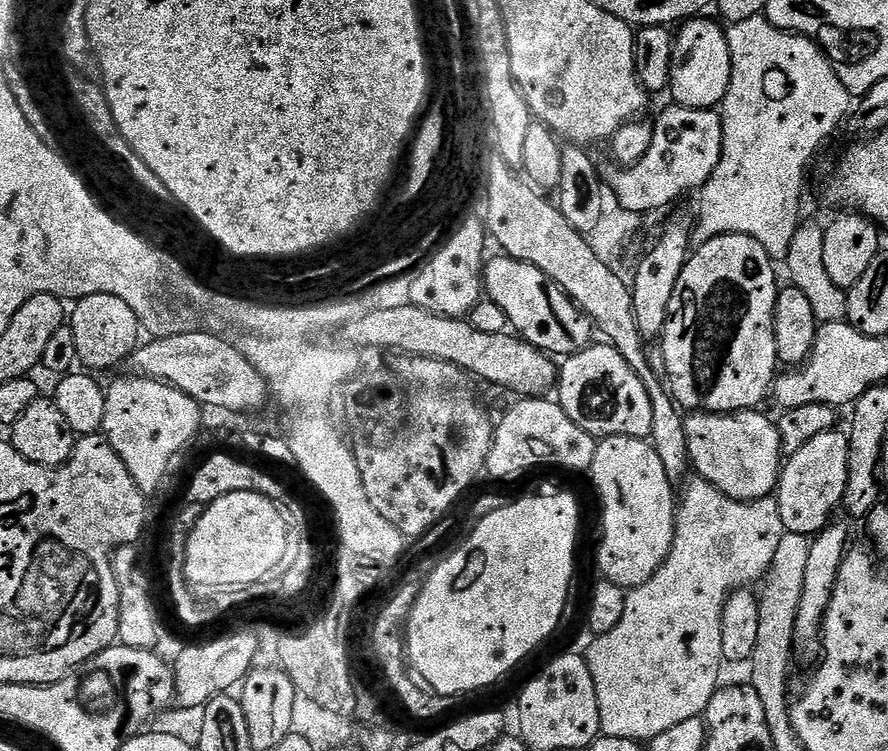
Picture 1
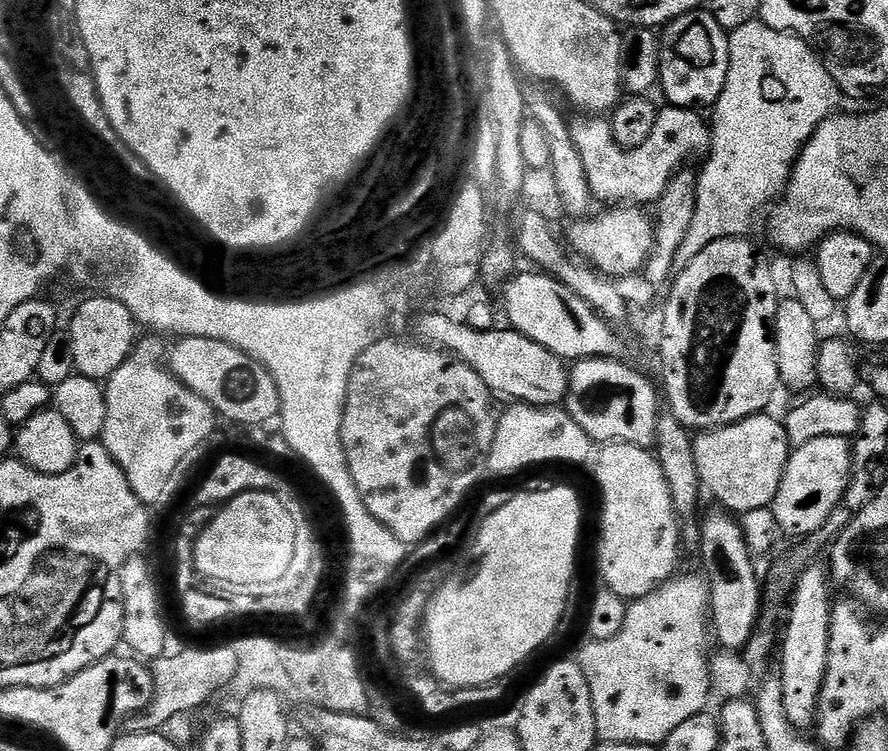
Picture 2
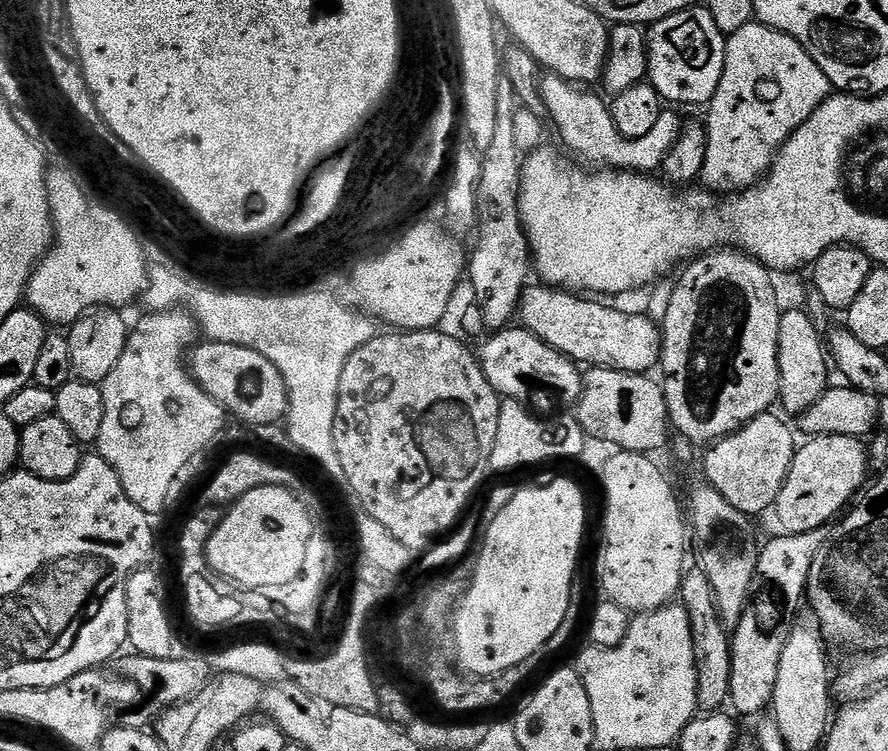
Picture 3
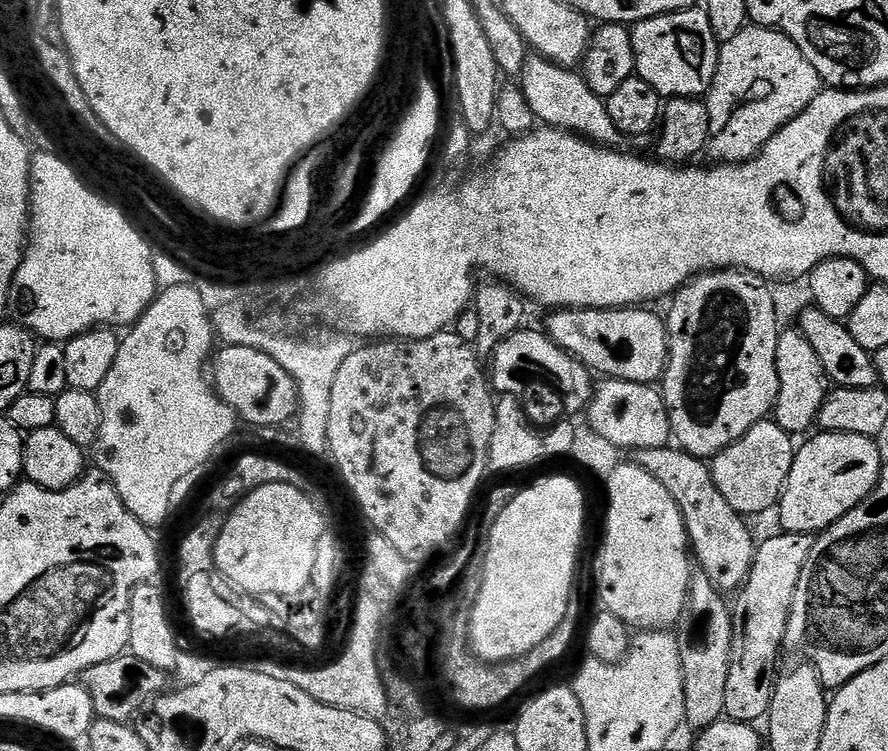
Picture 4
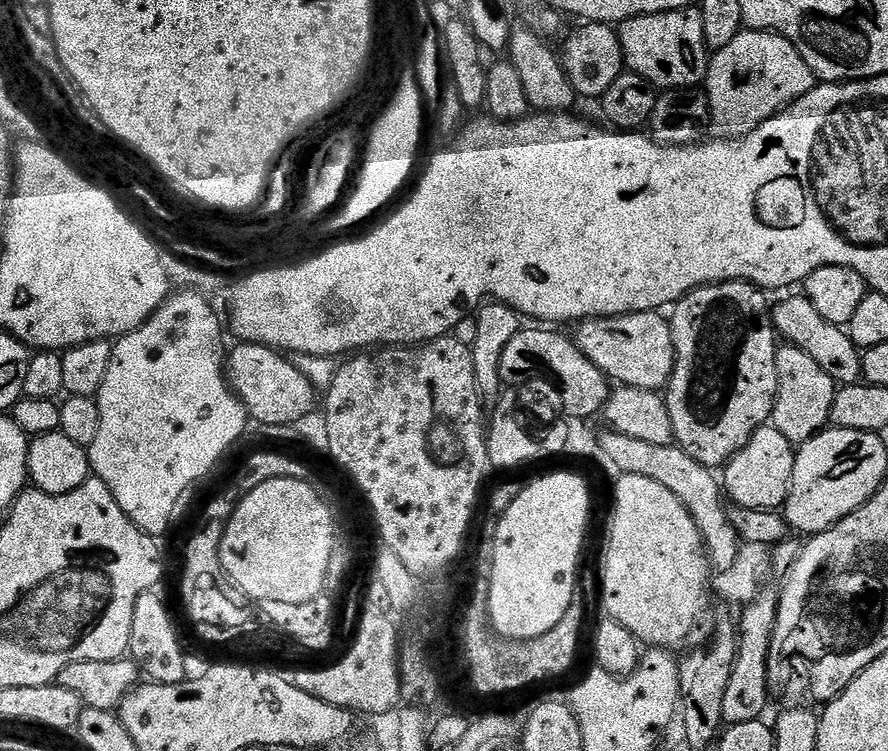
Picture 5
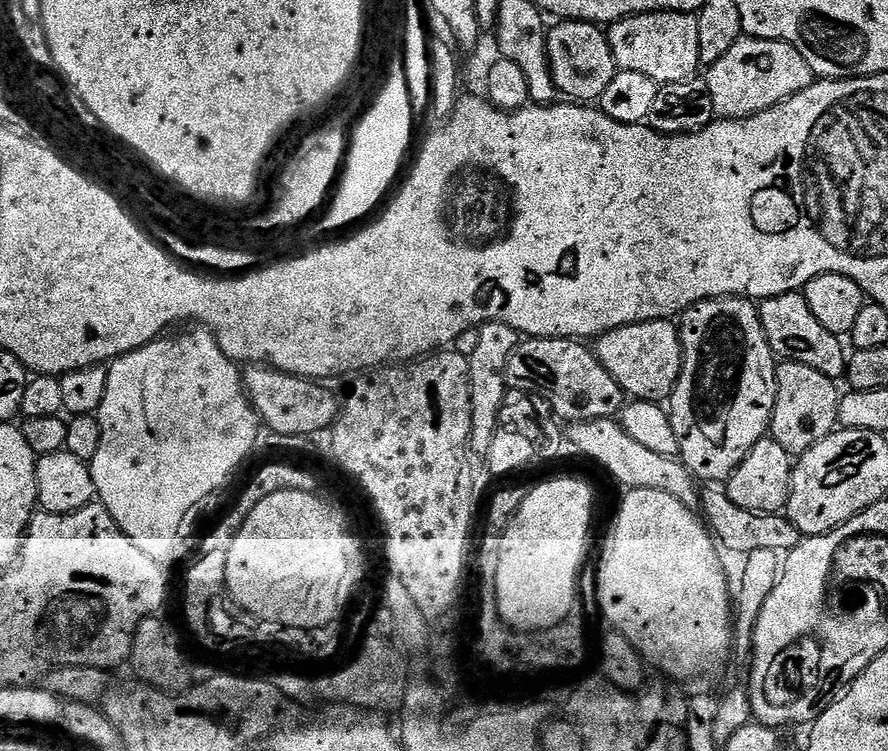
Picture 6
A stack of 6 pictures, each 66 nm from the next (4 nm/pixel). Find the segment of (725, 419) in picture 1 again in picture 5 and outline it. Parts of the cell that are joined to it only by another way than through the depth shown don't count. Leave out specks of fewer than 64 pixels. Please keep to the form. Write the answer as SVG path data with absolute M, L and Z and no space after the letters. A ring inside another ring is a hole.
M759 428L750 442L722 468L722 488L727 499L737 508L775 512L783 509L788 500L797 449L778 429Z

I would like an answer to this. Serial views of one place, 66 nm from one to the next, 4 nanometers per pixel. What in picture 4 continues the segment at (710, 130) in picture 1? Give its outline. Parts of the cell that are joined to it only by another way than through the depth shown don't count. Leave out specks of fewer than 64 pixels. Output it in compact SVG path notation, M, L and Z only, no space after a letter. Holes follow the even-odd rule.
M532 54L524 63L518 83L526 94L526 102L530 102L530 110L534 110L541 125L575 132L577 136L601 146L616 146L619 145L618 142L621 143L620 132L614 126L614 122L610 122L607 103L601 96L594 94L594 90L590 90L579 71L556 64L545 56Z

